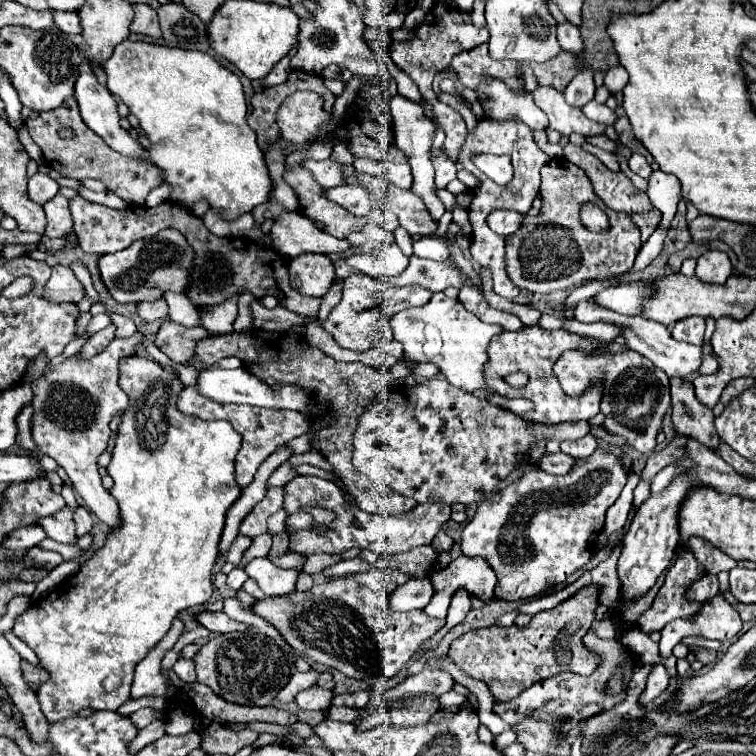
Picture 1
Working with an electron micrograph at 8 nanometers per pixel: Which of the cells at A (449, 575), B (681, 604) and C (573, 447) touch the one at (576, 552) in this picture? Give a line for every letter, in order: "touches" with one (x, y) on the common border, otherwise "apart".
A: touches (484, 559)
B: apart
C: touches (586, 457)

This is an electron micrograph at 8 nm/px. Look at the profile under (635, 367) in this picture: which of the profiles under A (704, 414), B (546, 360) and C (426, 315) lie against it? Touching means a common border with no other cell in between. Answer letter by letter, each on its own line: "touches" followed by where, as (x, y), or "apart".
A: touches (670, 392)
B: touches (584, 390)
C: apart

